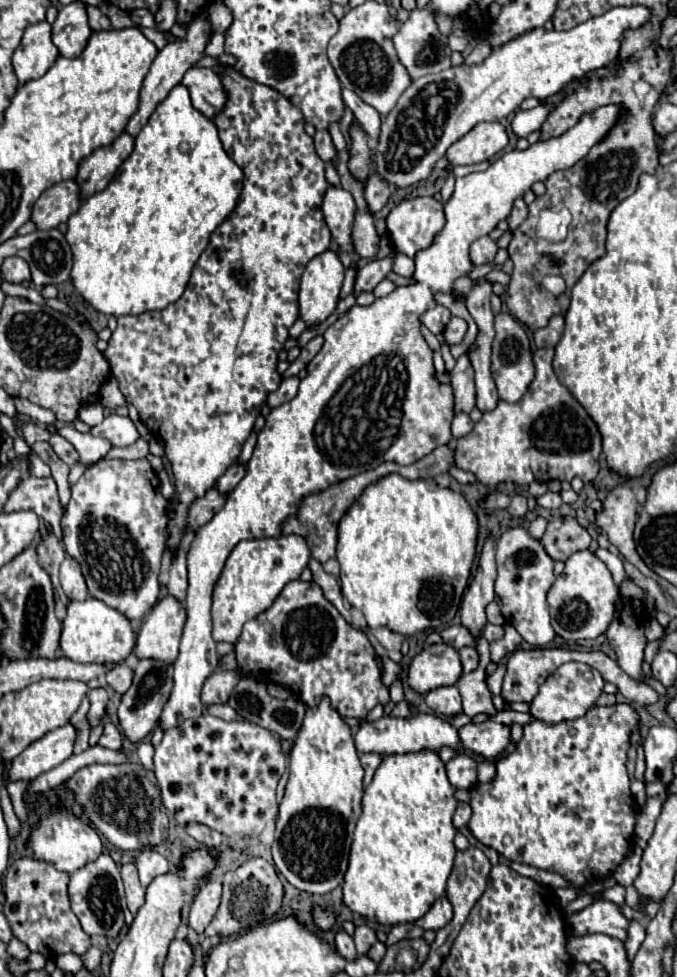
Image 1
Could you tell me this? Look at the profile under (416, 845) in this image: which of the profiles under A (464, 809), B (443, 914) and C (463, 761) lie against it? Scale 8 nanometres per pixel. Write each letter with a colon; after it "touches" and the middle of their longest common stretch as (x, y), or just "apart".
A: touches (453, 815)
B: touches (429, 907)
C: touches (447, 777)

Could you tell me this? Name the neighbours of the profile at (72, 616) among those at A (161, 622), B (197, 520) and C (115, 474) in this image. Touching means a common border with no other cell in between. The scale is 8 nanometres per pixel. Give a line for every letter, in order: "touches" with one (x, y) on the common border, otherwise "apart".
A: touches (135, 641)
B: apart
C: touches (113, 608)

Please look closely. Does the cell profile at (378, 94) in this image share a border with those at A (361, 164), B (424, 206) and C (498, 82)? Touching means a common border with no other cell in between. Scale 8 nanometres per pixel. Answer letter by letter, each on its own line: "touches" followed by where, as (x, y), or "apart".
A: apart
B: apart
C: touches (398, 99)

